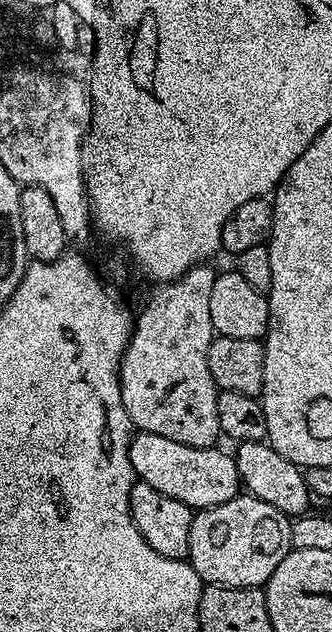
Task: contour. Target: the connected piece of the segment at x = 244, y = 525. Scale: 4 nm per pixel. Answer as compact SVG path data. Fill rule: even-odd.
M240 494L220 506L212 506L195 511L190 535L190 554L188 563L196 570L203 585L219 584L229 588L262 588L272 578L272 570L284 562L290 547L291 517L285 516L276 506L260 502L260 498Z

